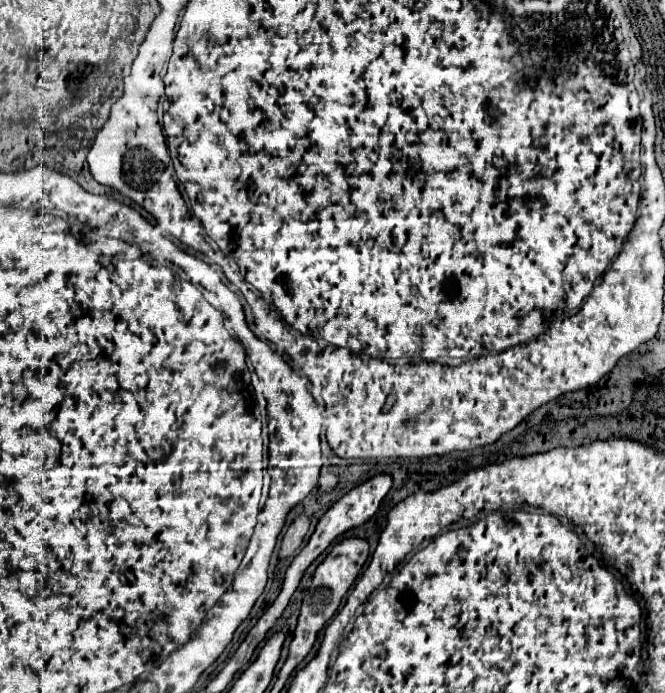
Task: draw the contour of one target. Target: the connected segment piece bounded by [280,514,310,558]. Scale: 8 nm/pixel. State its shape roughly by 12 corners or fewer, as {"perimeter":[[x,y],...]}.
{"perimeter":[[300,514],[288,526],[280,556],[290,556],[300,548],[310,520]]}

